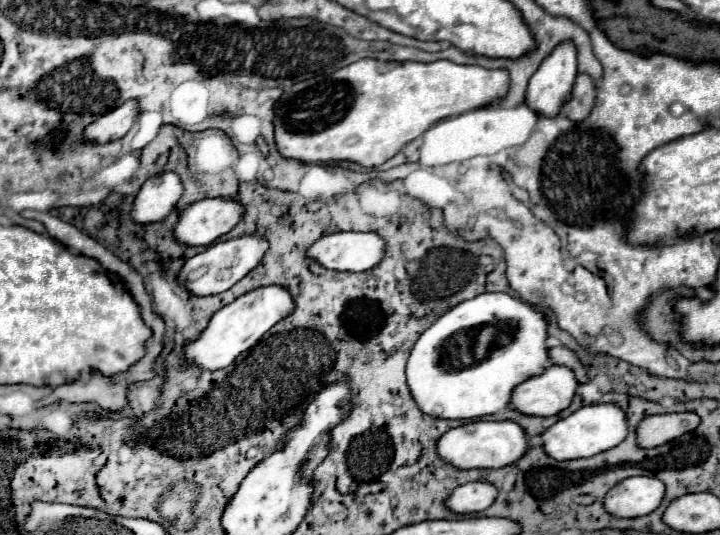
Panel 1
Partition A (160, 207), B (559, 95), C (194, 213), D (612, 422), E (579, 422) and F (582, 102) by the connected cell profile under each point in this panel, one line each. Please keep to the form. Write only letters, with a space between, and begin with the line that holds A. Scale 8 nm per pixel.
A
B
C
D E
F

